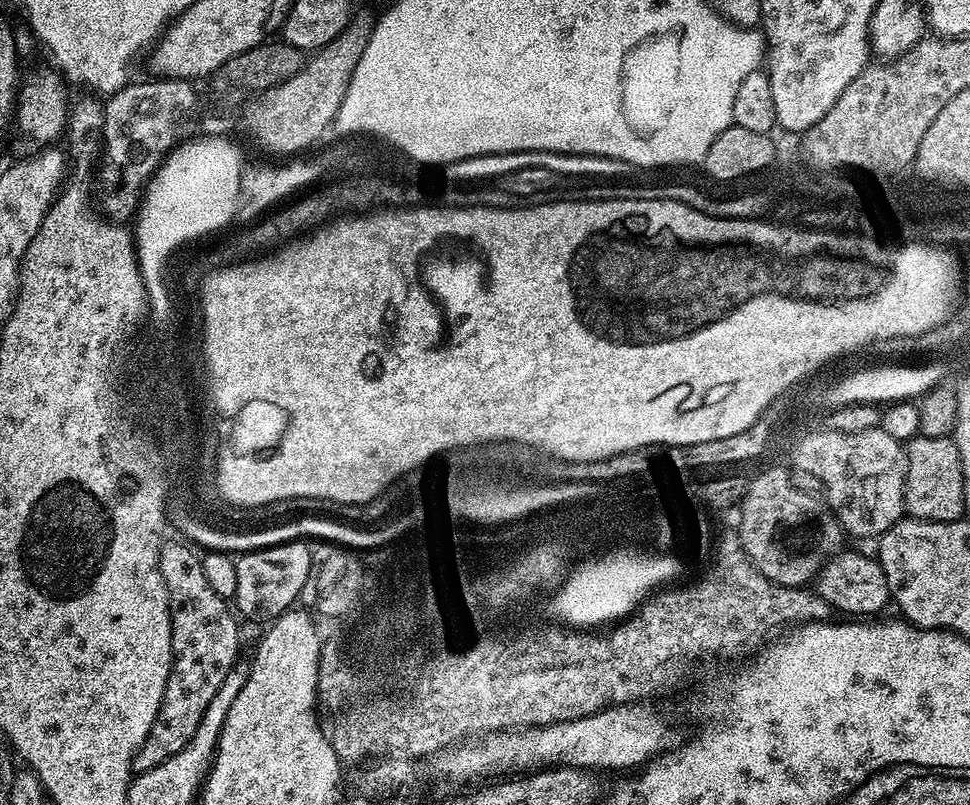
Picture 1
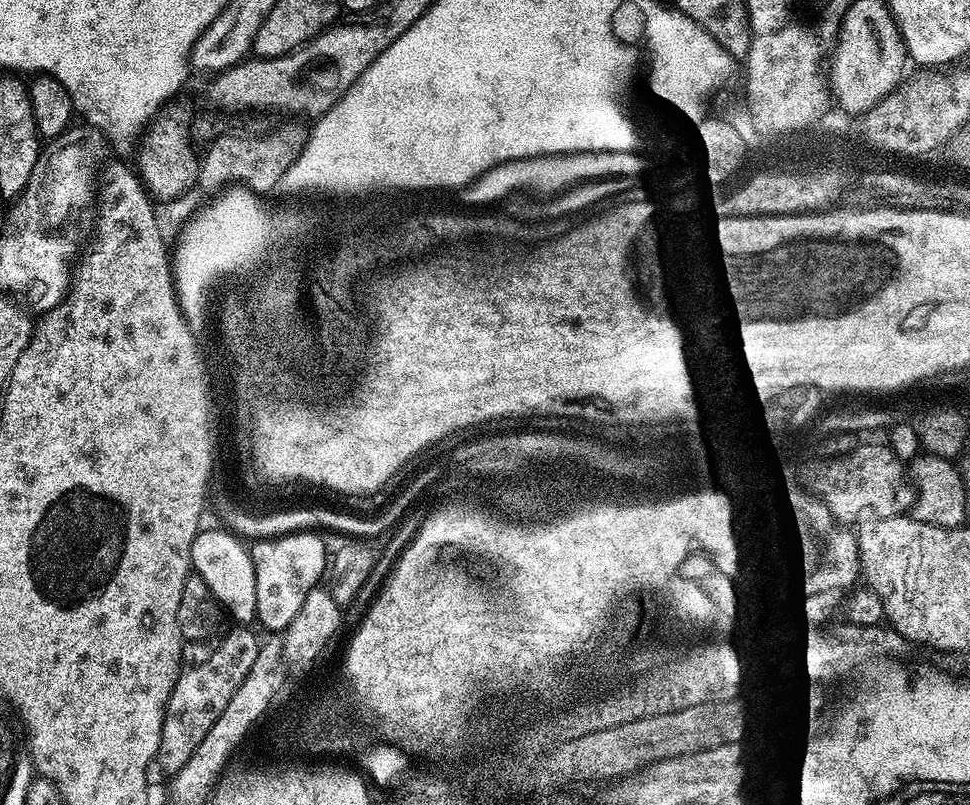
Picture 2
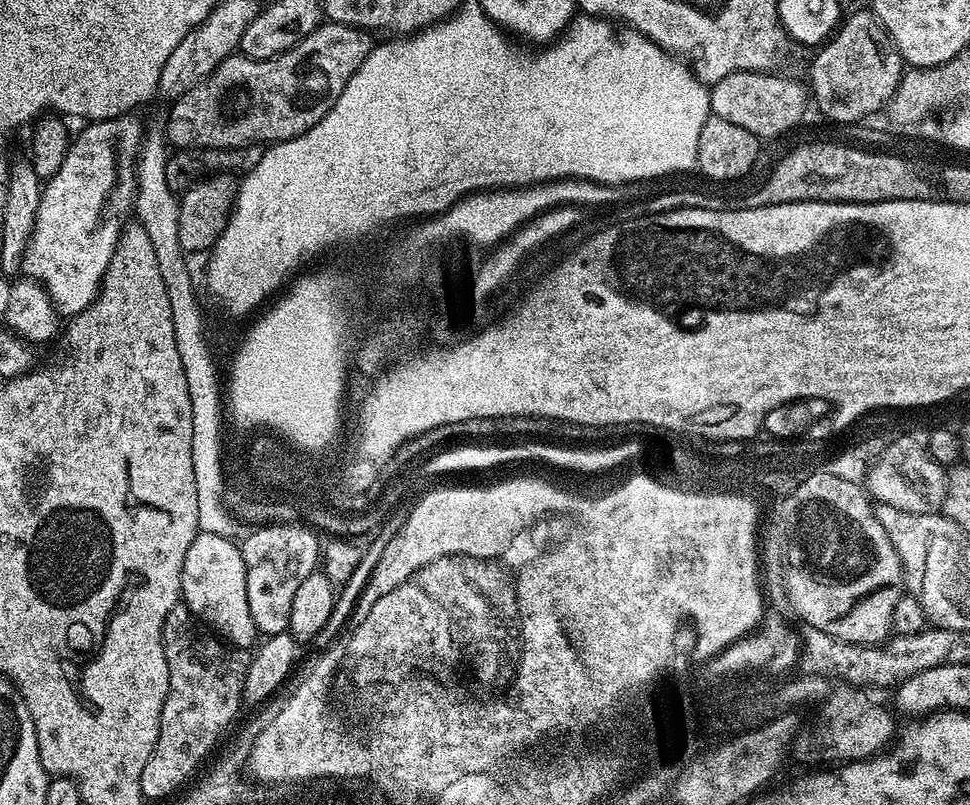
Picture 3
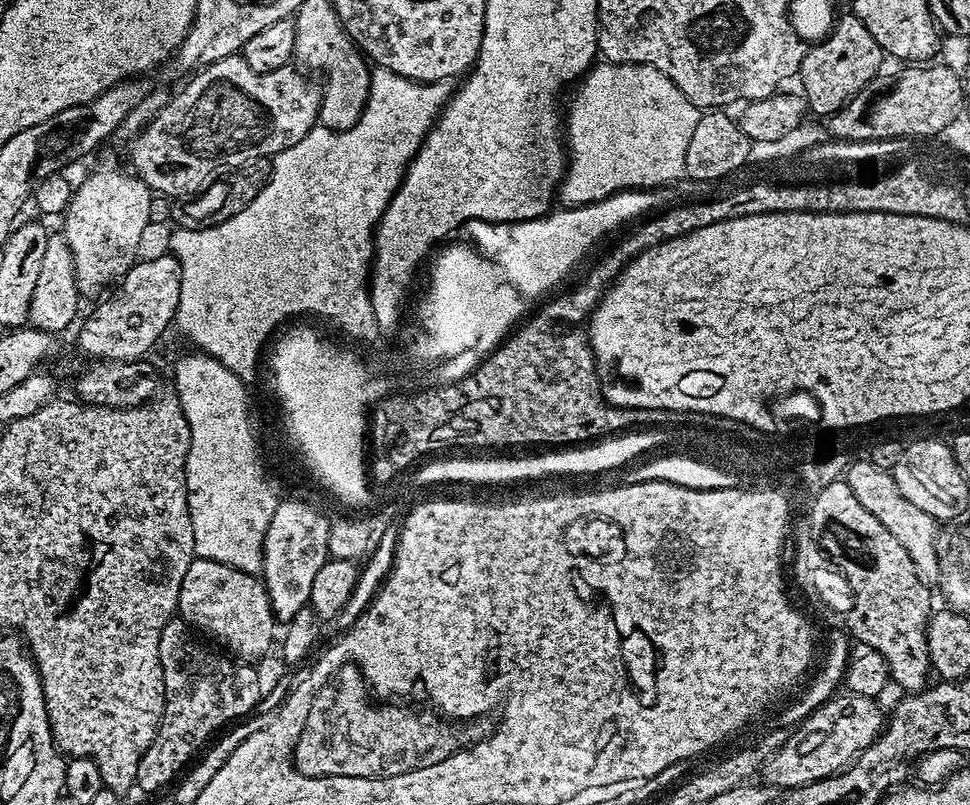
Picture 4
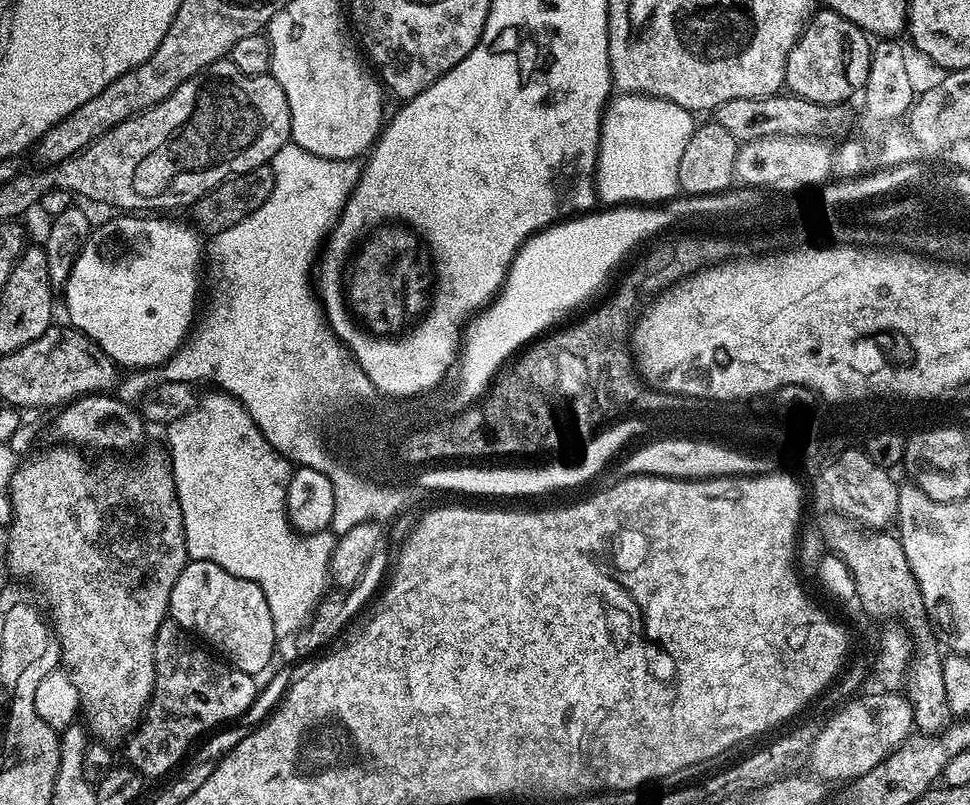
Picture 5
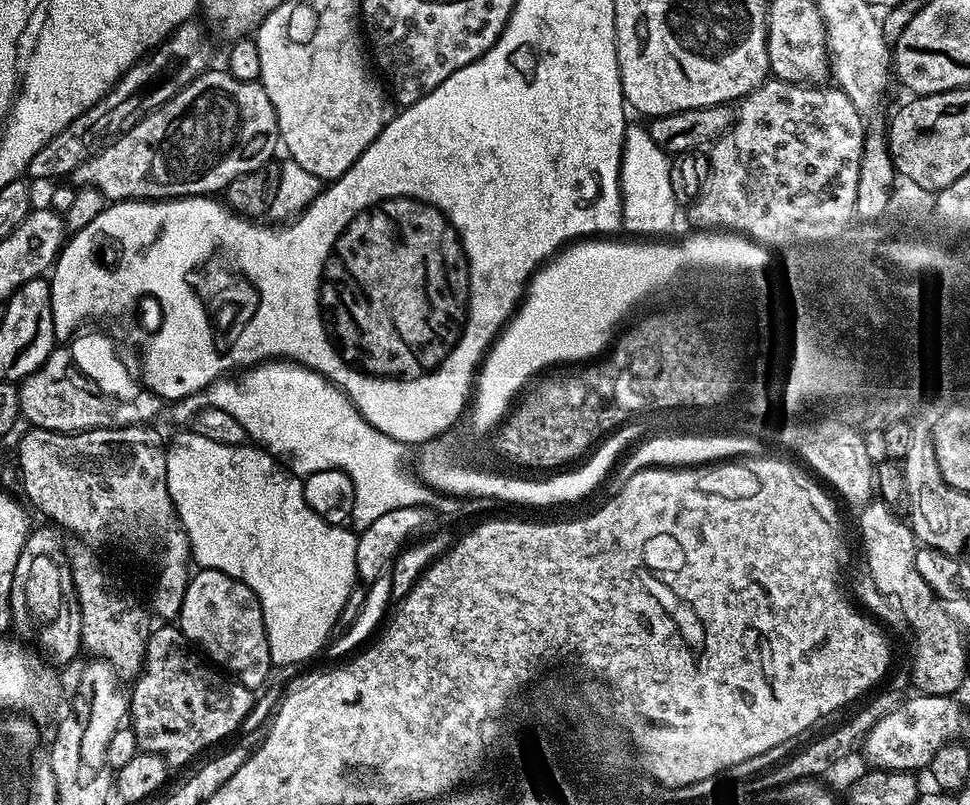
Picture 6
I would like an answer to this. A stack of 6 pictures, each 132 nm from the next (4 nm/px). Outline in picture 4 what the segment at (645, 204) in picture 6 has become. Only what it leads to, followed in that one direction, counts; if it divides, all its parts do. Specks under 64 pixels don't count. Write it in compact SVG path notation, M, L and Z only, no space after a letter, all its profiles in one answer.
M596 62L579 81L578 87L580 89L577 90L572 105L569 108L567 105L566 108L566 171L558 189L558 200L561 200L559 203L563 207L579 208L582 204L596 204L600 200L605 200L607 196L612 196L615 192L668 186L679 181L685 175L686 146L690 146L690 134L694 134L694 126L700 121L702 112L701 109L691 104L686 98L686 94L682 94L682 90L678 90L678 86L674 86L670 77L662 74L662 70L654 70L654 66L646 66L645 64Z

